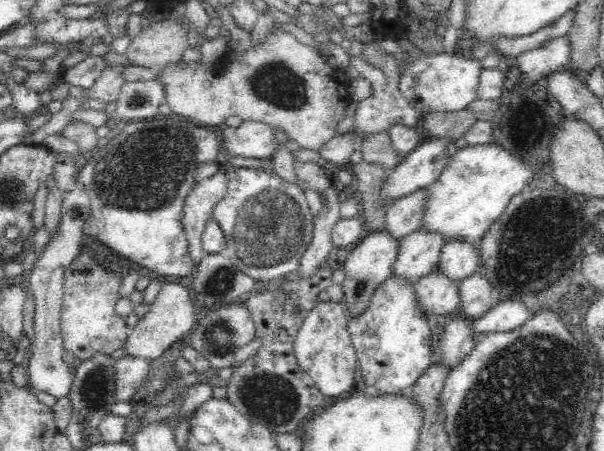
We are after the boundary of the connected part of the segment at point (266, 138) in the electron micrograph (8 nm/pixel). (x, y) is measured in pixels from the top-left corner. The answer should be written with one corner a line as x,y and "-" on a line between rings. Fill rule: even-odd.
245,121
239,127
227,126
220,136
227,154
269,160
277,150
276,131
259,121

